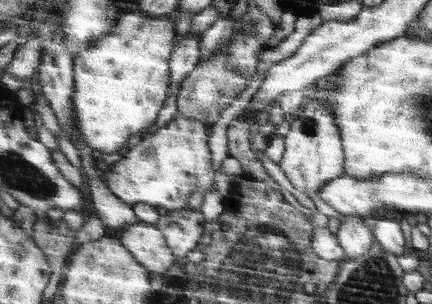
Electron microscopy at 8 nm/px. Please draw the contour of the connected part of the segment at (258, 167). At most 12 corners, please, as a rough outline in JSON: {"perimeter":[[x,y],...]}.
{"perimeter":[[237,117],[227,128],[229,156],[245,177],[281,187],[266,173],[252,148],[252,123]]}

